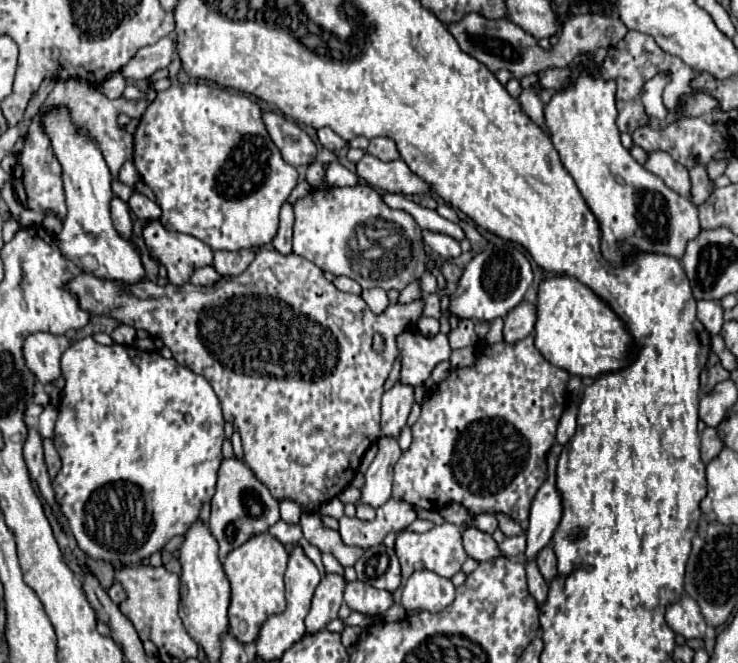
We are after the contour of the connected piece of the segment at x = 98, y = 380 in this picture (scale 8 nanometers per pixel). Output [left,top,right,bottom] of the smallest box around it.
[52,337,224,565]

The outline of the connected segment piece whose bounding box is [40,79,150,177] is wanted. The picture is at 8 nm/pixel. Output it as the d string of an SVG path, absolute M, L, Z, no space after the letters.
M58 79L56 87L52 89L52 93L48 95L48 99L44 101L40 111L48 111L52 107L68 107L72 111L72 119L78 127L86 129L90 135L94 135L94 141L100 145L102 155L106 159L106 163L110 163L110 173L112 177L118 177L118 171L122 167L124 161L132 159L134 153L134 145L132 145L132 135L126 133L120 125L118 125L118 115L126 113L128 117L136 117L140 119L142 113L146 111L146 107L150 105L148 99L138 99L138 101L128 101L126 97L118 97L118 99L108 99L106 95L102 95L96 87L90 87L90 83L82 83L82 79Z

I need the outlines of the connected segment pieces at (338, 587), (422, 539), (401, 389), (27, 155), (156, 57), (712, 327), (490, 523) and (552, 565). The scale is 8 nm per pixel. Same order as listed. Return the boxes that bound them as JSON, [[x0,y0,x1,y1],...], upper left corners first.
[[304,573,346,635],[396,523,468,581],[382,381,414,437],[14,115,66,219],[118,35,176,81],[698,301,722,335],[474,513,498,535],[536,545,556,581]]

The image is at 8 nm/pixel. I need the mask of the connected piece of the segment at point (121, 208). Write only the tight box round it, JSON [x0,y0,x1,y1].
[112,197,132,239]

